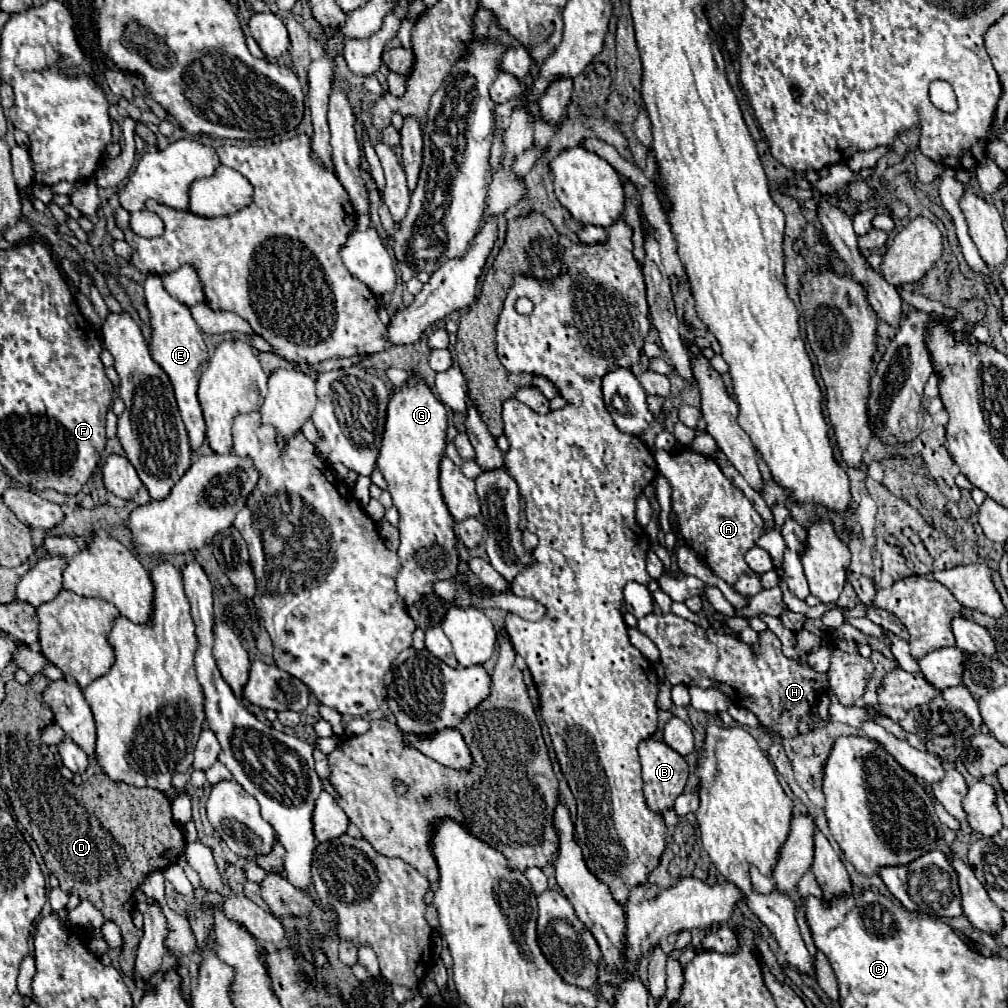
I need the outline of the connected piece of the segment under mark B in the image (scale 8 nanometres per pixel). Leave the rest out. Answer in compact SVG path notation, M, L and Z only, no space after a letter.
M648 738L640 742L640 762L644 796L654 812L672 808L674 800L684 792L688 780L686 760L664 742Z

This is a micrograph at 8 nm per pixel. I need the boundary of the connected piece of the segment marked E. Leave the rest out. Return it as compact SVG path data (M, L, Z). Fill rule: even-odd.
M148 274L146 282L144 282L144 290L146 290L146 306L148 306L148 312L150 312L150 324L152 324L150 354L152 354L154 362L168 374L168 378L174 386L174 396L176 396L176 402L178 402L180 416L182 416L186 430L188 430L188 436L190 436L192 450L198 450L204 442L204 432L206 432L200 402L198 402L198 396L196 396L196 392L198 392L198 370L200 370L202 364L208 362L208 348L204 344L202 330L198 328L198 324L190 316L188 306L180 304L178 300L174 300L164 290L160 276Z

